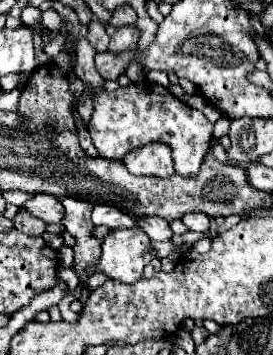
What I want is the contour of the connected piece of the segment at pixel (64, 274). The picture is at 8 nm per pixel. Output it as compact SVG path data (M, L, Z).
M60 266L60 270L58 270L58 278L64 280L64 282L70 286L70 292L76 290L76 286L78 286L78 276L76 276L76 272L74 272L72 268Z

